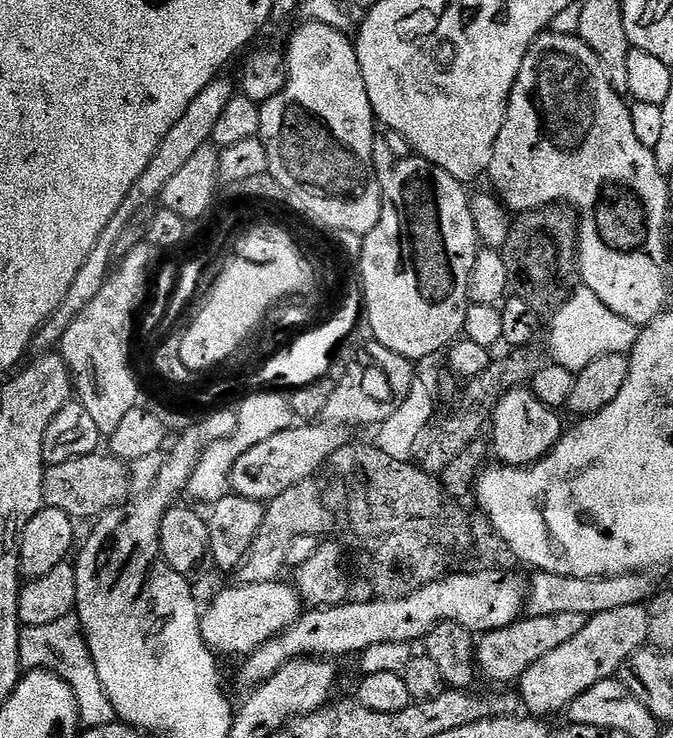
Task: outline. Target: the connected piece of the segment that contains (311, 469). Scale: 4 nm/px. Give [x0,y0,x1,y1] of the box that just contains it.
[232,422,346,502]

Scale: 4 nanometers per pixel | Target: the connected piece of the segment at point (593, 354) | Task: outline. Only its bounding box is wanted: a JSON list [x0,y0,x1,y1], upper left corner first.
[551,290,638,373]

